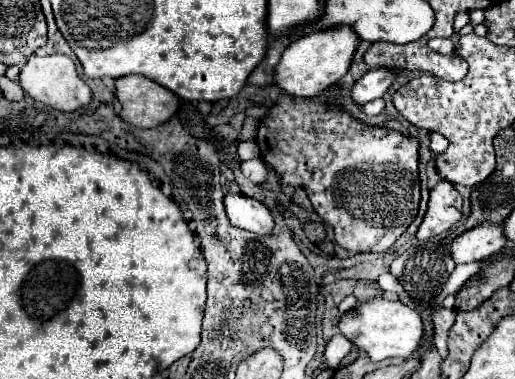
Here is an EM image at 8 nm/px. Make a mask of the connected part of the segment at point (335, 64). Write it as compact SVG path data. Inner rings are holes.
M344 23L330 27L326 31L318 29L314 33L292 39L292 43L288 43L288 47L282 53L282 61L276 67L274 81L286 93L292 93L296 97L314 97L330 85L338 83L348 73L358 45L360 37L352 27L348 29L348 25Z

